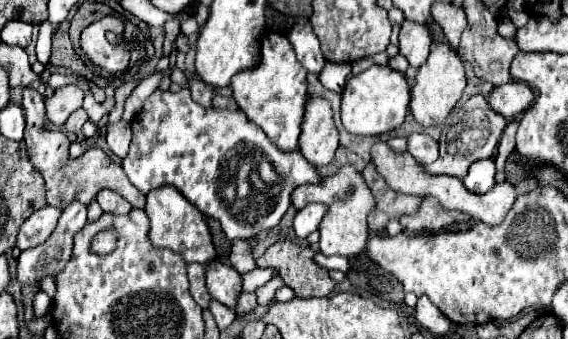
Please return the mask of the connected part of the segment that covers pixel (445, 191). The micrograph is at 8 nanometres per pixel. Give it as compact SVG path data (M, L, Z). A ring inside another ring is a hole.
M375 143L371 147L371 161L375 163L377 171L383 175L383 179L387 181L389 187L393 187L397 193L407 193L407 195L419 195L419 197L437 197L437 201L441 203L441 207L449 209L449 211L461 211L465 215L469 215L471 221L475 223L485 223L485 225L499 225L509 207L513 205L517 193L513 189L511 183L503 181L497 183L493 189L489 189L487 193L479 195L479 193L471 193L465 189L465 185L461 183L459 177L449 177L449 175L425 175L425 171L421 171L421 167L417 167L417 161L407 155L407 153L395 153L387 143Z

